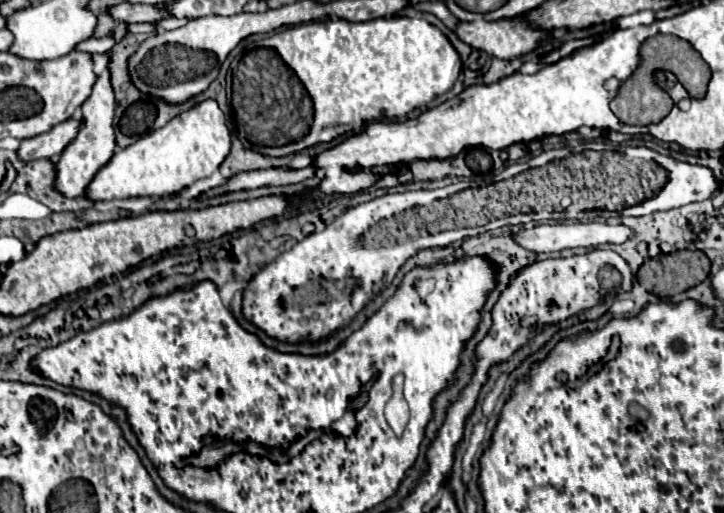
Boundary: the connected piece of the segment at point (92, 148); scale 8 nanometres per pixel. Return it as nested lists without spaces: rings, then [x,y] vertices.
[[[94,62],[94,74],[98,76],[90,96],[86,98],[86,104],[82,104],[82,128],[78,130],[78,136],[74,138],[74,144],[62,152],[60,160],[54,164],[58,168],[58,180],[54,180],[54,188],[62,192],[62,196],[82,196],[94,174],[112,158],[114,148],[116,148],[116,138],[114,138],[114,128],[112,128],[112,118],[114,118],[114,92],[110,86],[110,72],[106,62]]]

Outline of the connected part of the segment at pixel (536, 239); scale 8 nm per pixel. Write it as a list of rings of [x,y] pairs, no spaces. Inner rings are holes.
[[[554,222],[554,224],[538,224],[532,228],[522,228],[518,234],[514,234],[514,240],[530,250],[530,252],[554,252],[554,250],[566,250],[566,248],[596,248],[600,244],[622,244],[630,238],[630,230],[626,226],[610,226],[610,224],[598,224],[598,222]]]

